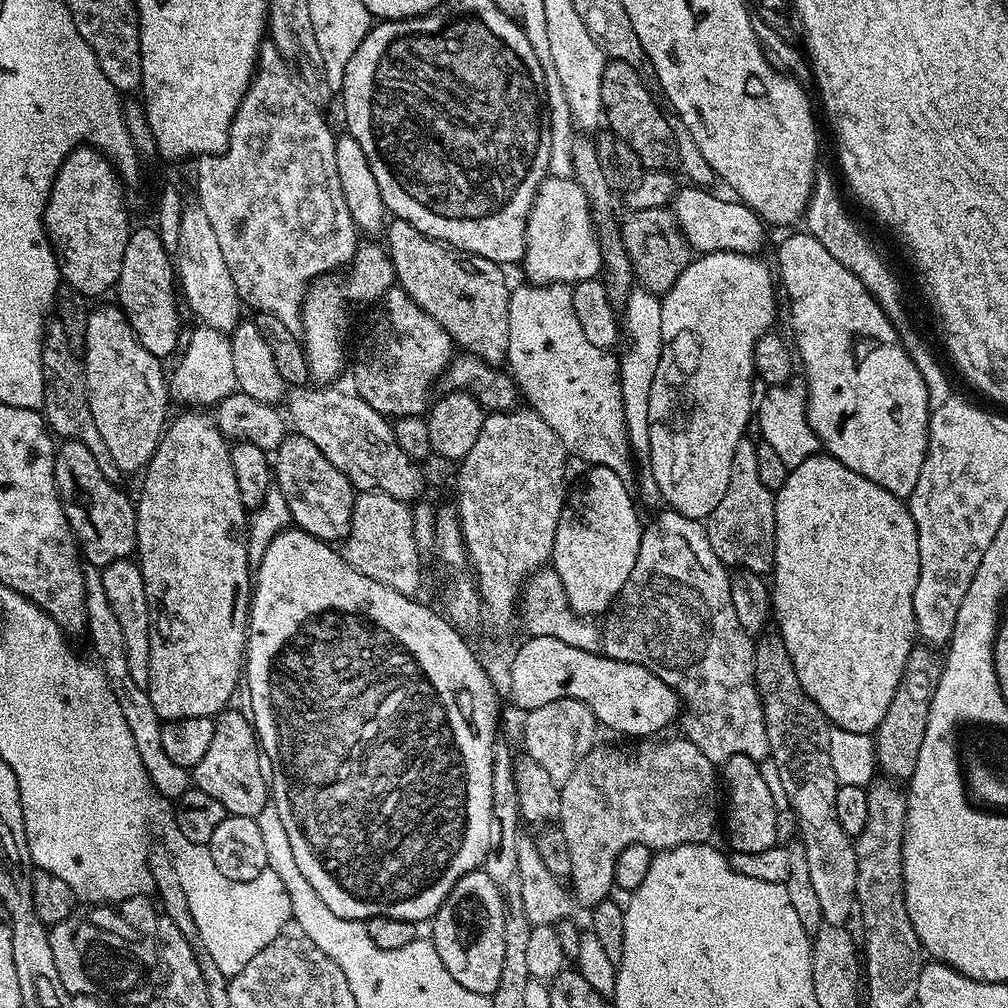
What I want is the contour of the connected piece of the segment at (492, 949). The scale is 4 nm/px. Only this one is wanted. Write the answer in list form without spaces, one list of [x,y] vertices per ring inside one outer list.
[[[483,870],[463,876],[432,917],[430,927],[432,945],[438,950],[438,958],[442,958],[442,966],[454,974],[454,982],[462,982],[462,986],[466,986],[466,990],[474,990],[474,994],[491,997],[492,992],[498,990],[498,978],[502,978],[502,958],[506,954],[504,903],[498,886],[494,886],[494,878]]]

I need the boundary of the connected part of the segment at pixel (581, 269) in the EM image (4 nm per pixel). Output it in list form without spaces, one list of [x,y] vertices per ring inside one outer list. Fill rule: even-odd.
[[[545,176],[543,182],[538,186],[536,191],[536,197],[532,202],[532,209],[528,215],[528,225],[526,226],[526,246],[524,247],[524,258],[522,261],[522,269],[528,275],[526,278],[528,284],[566,284],[569,286],[575,286],[583,282],[583,280],[594,280],[601,275],[604,267],[604,249],[600,243],[600,237],[598,235],[598,224],[594,219],[594,213],[592,207],[588,204],[586,194],[582,190],[582,186],[578,186],[575,179],[567,178],[564,176]]]

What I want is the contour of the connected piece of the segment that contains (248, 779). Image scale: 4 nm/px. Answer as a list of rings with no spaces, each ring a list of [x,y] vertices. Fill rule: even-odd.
[[[225,710],[215,717],[214,739],[202,762],[190,769],[190,780],[198,790],[202,790],[202,794],[210,794],[210,798],[222,802],[227,815],[255,818],[270,803],[270,784],[262,763],[260,741],[251,719],[245,713],[243,716],[232,711]]]

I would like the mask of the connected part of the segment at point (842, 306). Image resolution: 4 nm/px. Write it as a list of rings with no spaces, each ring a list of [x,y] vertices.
[[[807,231],[786,237],[776,252],[776,260],[780,263],[778,280],[783,295],[784,292],[788,295],[792,307],[791,339],[799,363],[800,360],[804,363],[808,375],[806,411],[812,433],[820,439],[823,451],[842,462],[842,466],[854,470],[854,474],[862,474],[862,478],[882,486],[890,494],[907,498],[914,494],[918,474],[922,474],[922,462],[926,462],[930,409],[926,382],[922,382],[918,366],[914,366],[904,349],[901,333],[860,279]]]

